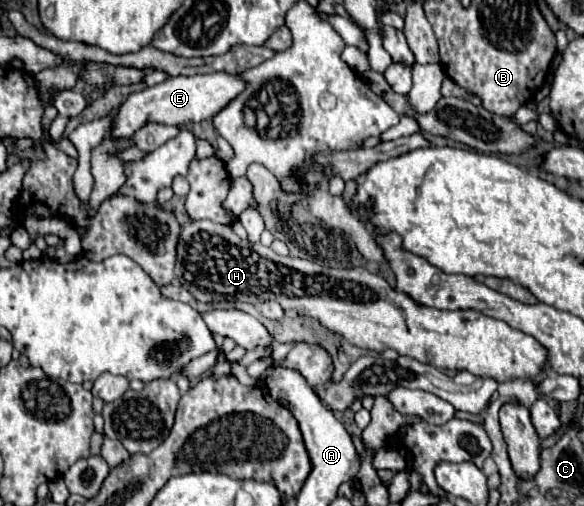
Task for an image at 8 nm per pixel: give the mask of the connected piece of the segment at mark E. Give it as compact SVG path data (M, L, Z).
M205 73L191 77L169 77L167 81L155 87L147 87L139 93L129 95L129 99L119 107L117 123L111 129L111 133L113 137L125 139L125 137L133 137L133 133L147 121L183 127L189 125L191 121L199 123L205 119L213 119L215 113L219 113L219 109L225 109L239 93L243 93L245 87L247 83L239 73Z

